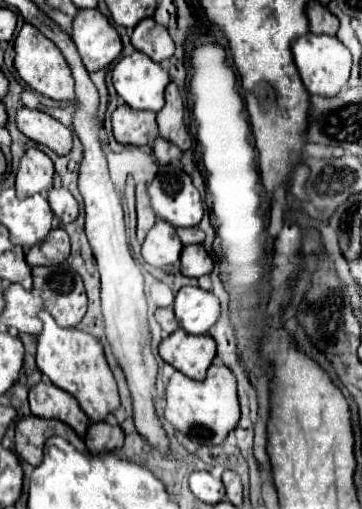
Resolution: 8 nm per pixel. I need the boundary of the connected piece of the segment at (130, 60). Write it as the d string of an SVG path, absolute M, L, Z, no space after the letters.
M141 51L121 57L113 67L113 87L133 109L157 113L165 103L163 91L169 81L169 73Z

